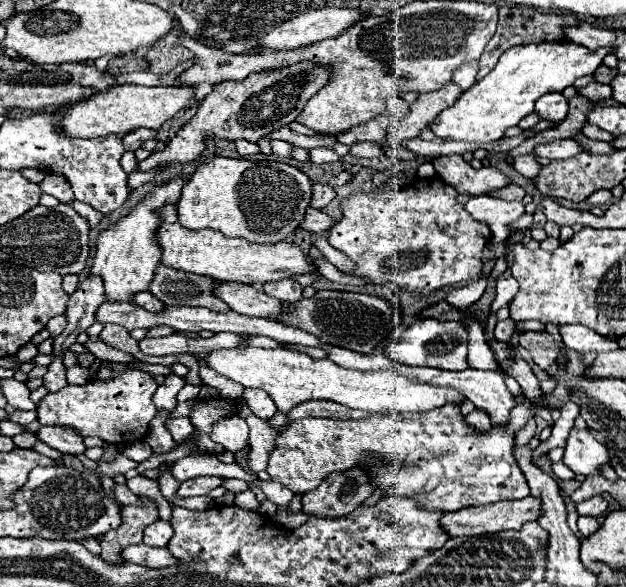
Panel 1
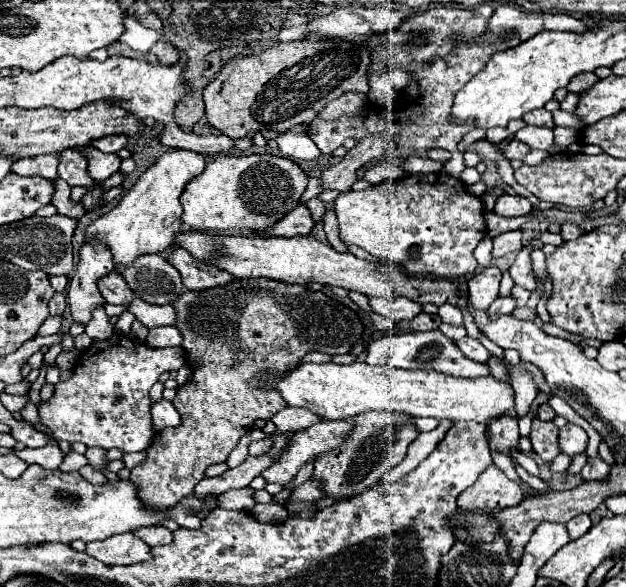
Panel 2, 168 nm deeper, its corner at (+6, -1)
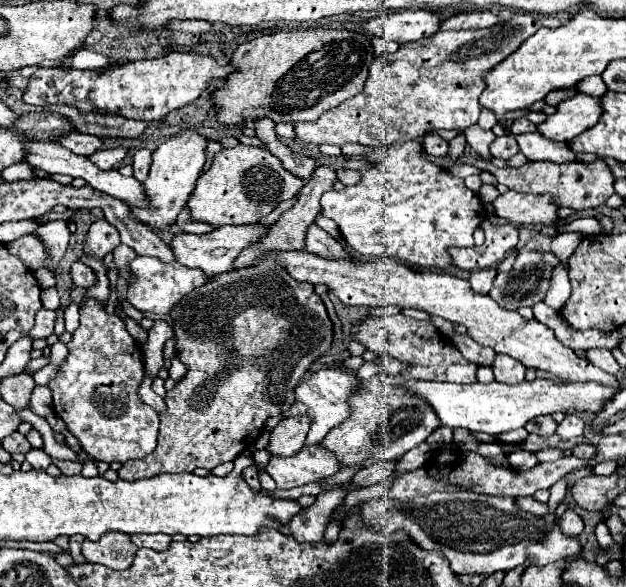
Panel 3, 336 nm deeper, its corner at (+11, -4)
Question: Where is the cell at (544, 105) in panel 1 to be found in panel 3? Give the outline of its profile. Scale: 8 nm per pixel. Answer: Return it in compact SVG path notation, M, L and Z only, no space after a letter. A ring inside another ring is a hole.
M516 118L514 122L512 122L512 126L510 126L510 132L514 134L514 136L518 136L518 134L524 134L524 132L536 132L536 124L532 124L528 118Z

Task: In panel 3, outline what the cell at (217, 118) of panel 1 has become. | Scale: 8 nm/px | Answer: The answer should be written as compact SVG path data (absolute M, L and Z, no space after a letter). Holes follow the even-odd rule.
M332 28L274 32L244 42L230 60L238 72L230 74L214 94L218 122L238 124L264 116L292 124L318 120L326 110L336 108L362 90L374 56L374 44L366 34Z

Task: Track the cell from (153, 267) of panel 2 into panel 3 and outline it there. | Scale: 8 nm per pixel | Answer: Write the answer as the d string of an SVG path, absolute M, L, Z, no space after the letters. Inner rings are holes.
M120 244L112 254L114 254L116 270L118 270L126 280L130 280L130 268L128 268L128 264L136 258L136 252L134 252L132 248L128 248L126 244Z

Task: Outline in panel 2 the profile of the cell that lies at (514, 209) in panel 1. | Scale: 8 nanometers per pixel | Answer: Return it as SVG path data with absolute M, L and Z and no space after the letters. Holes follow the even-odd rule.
M503 195L495 203L495 209L493 211L497 215L501 215L501 217L515 217L515 215L527 215L527 213L531 213L533 211L533 205L525 197L519 197L519 195Z

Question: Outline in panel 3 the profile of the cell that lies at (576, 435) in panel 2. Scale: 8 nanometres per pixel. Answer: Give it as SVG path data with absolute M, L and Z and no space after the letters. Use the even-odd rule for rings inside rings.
M566 414L566 418L558 424L556 434L560 434L562 438L578 438L584 434L584 422L574 414Z

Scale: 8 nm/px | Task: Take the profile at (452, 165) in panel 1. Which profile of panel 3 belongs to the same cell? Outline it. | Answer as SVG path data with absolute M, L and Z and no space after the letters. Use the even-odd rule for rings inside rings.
M434 132L424 136L422 146L430 156L446 156L448 154L448 142L444 138L440 138L438 134L434 134Z

